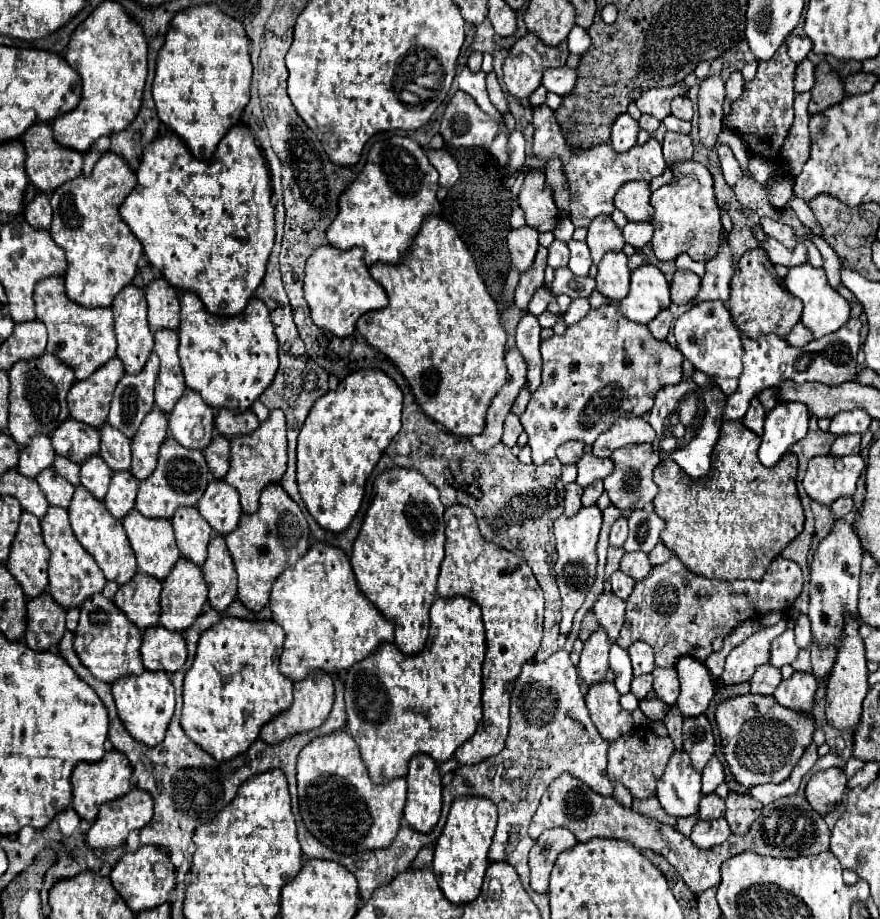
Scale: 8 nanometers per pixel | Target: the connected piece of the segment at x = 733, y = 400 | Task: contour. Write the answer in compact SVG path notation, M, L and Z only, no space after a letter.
M849 319L839 331L823 337L821 341L811 341L805 347L791 347L785 339L777 335L763 335L761 339L749 339L743 335L745 345L745 361L743 375L739 377L739 389L733 393L723 409L723 421L739 421L749 407L749 401L763 389L775 387L781 379L793 379L797 383L819 381L823 385L841 385L857 377L857 351L861 339L861 321Z

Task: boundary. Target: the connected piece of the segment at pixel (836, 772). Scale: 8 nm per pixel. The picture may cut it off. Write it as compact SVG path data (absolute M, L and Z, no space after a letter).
M831 767L827 771L815 773L809 779L805 795L817 813L827 815L841 803L845 791L847 791L847 777L843 769Z

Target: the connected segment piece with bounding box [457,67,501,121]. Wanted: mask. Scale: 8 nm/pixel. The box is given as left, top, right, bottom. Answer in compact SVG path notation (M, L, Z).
M463 67L463 71L459 73L457 81L459 81L459 89L465 91L465 93L469 93L469 95L477 101L477 105L481 107L483 113L487 113L487 115L489 115L491 119L495 119L495 121L501 117L501 113L491 105L491 101L489 101L489 97L487 97L485 73L483 73L483 71L473 73L473 71L469 71L467 67Z

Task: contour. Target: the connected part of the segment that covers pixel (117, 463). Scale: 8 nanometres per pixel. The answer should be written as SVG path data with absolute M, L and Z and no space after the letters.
M109 423L101 425L101 451L99 455L113 471L127 471L131 465L131 439L125 433L117 433Z

